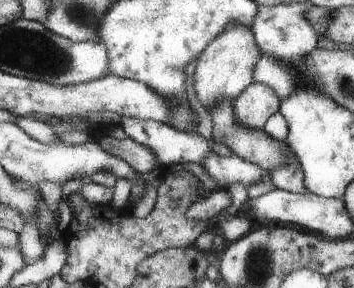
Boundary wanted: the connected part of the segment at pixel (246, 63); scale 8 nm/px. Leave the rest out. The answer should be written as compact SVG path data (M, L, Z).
M238 22L226 24L226 28L202 48L196 59L192 88L202 108L208 111L220 100L236 98L248 84L252 83L252 68L258 62L260 55L250 27Z

